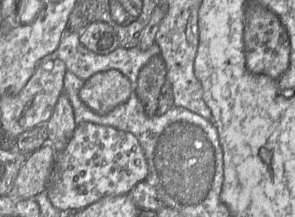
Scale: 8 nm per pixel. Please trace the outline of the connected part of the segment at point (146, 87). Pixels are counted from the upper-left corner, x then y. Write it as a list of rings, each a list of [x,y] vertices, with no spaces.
[[[152,57],[140,70],[135,93],[143,105],[146,115],[156,114],[161,88],[166,81],[166,65],[161,57]]]

